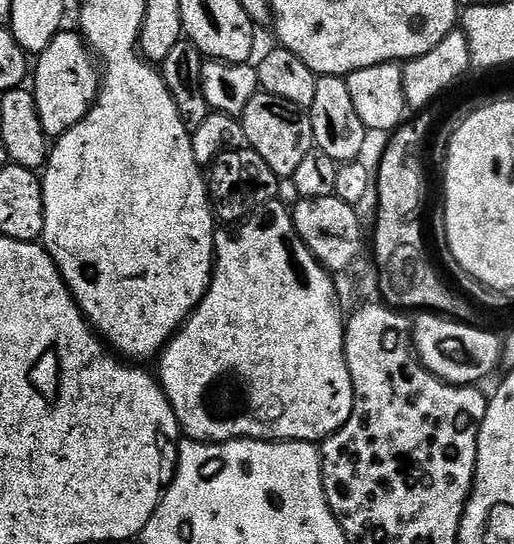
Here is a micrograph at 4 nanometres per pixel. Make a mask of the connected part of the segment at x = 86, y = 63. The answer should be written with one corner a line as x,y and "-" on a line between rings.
60,32
53,41
46,46
42,52
37,55
36,64
33,66
33,82
35,78
35,86
33,85
33,93
35,95
35,103
37,104
37,112
41,116
41,128
47,133
48,139
57,140
67,130
72,130
77,123
86,116
91,107
95,105
95,99
99,96
99,87
101,85
100,71
95,71
97,67
96,59
91,53
90,46
78,33

